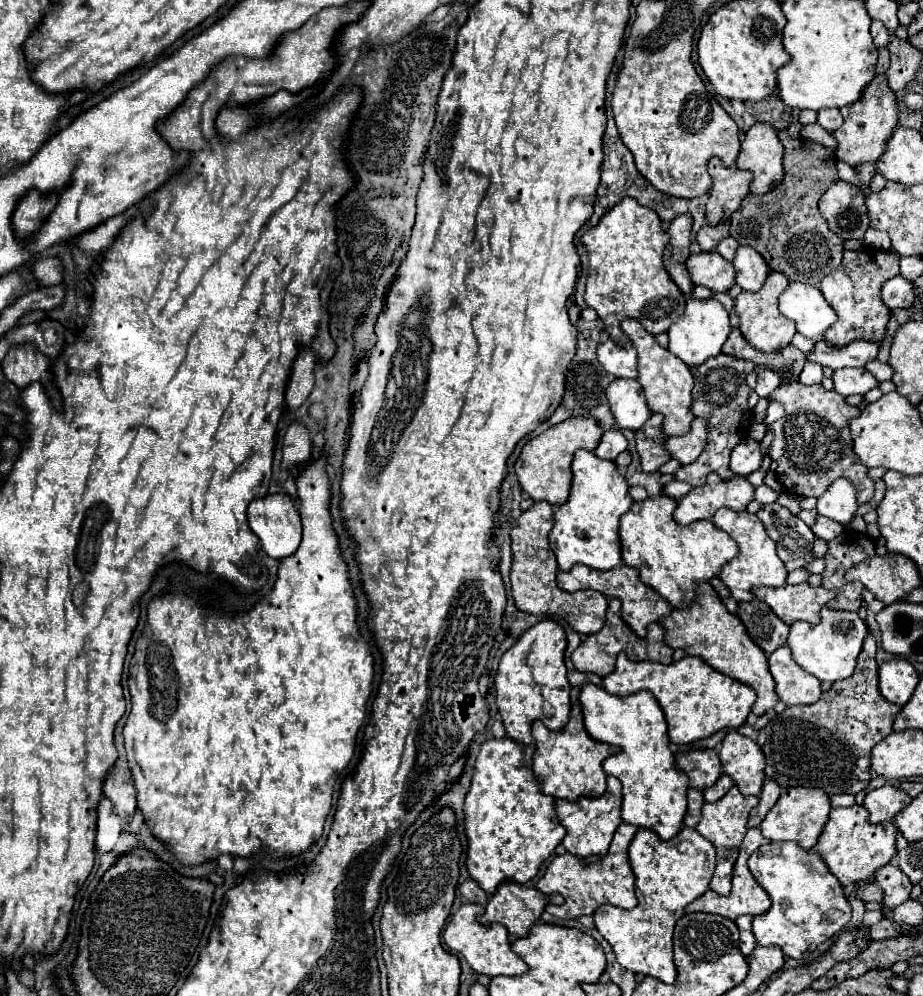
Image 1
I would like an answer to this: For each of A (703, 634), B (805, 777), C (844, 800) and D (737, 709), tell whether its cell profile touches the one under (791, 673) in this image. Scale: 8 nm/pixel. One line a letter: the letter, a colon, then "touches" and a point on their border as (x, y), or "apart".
A: touches (773, 678)
B: touches (807, 704)
C: apart
D: apart

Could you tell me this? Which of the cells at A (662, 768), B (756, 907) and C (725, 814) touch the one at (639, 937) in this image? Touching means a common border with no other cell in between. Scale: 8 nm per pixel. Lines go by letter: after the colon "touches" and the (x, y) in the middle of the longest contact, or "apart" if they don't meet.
A: touches (657, 834)
B: touches (695, 900)
C: touches (705, 837)

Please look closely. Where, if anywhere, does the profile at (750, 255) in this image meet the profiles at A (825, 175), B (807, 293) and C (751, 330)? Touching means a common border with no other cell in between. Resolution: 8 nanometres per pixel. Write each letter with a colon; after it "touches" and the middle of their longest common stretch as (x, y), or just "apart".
A: touches (757, 252)
B: apart
C: touches (761, 285)

